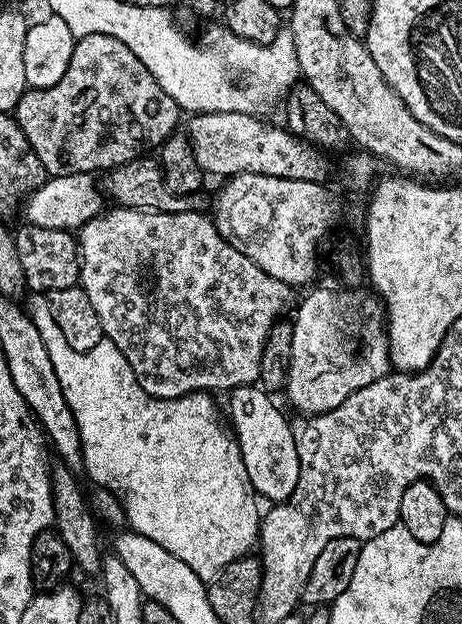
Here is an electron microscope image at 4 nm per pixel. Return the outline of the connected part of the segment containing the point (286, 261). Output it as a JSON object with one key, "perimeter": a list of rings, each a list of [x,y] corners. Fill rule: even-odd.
{"perimeter":[[[255,172],[239,173],[234,177],[228,178],[222,185],[223,189],[220,191],[215,201],[215,211],[213,211],[214,225],[224,238],[229,239],[229,242],[237,251],[247,256],[256,266],[261,270],[266,271],[272,278],[279,279],[280,282],[287,283],[294,289],[299,289],[301,285],[304,287],[310,286],[313,282],[313,276],[317,273],[317,248],[321,245],[321,240],[329,233],[329,228],[337,221],[337,205],[333,202],[333,197],[324,188],[324,184],[316,181],[307,180],[291,180],[283,179],[279,176],[259,175]]]}

